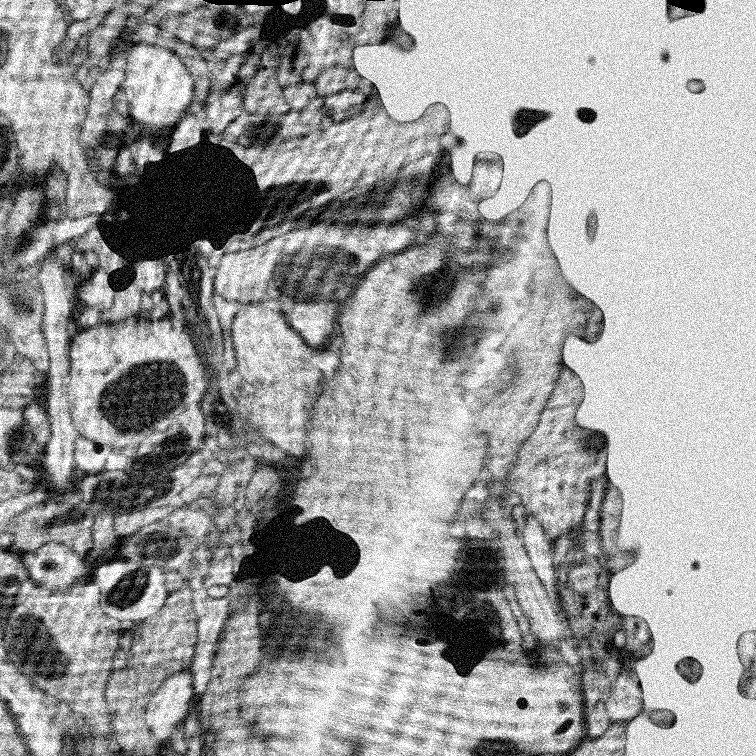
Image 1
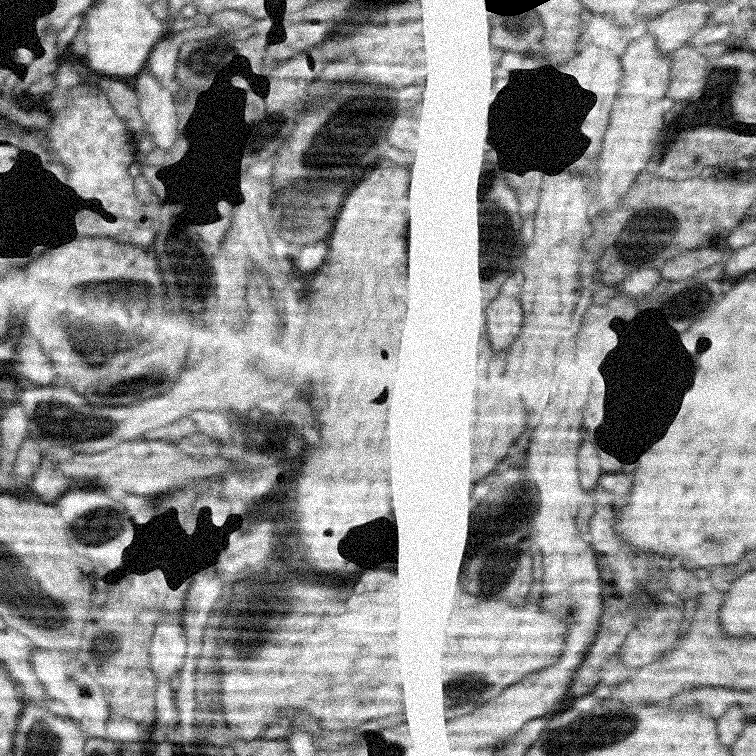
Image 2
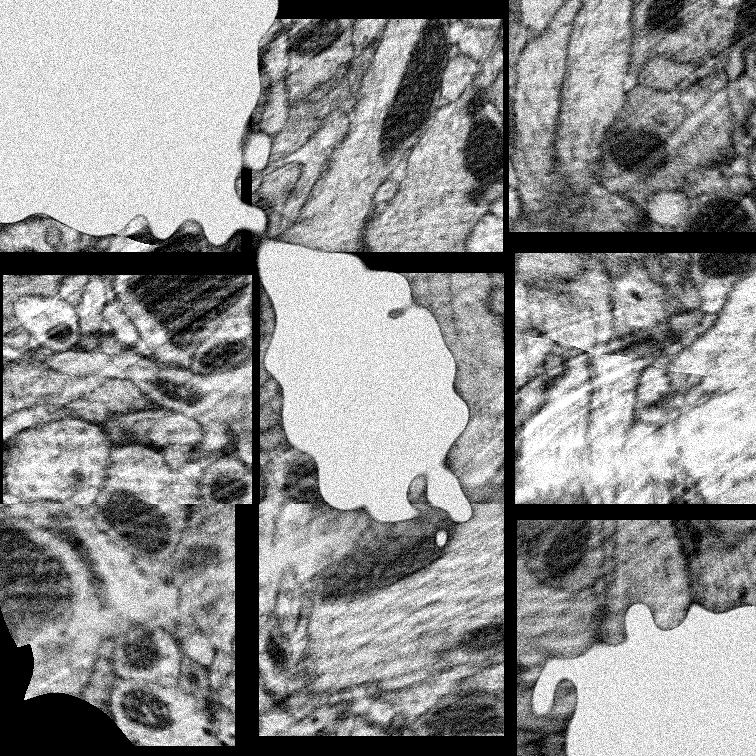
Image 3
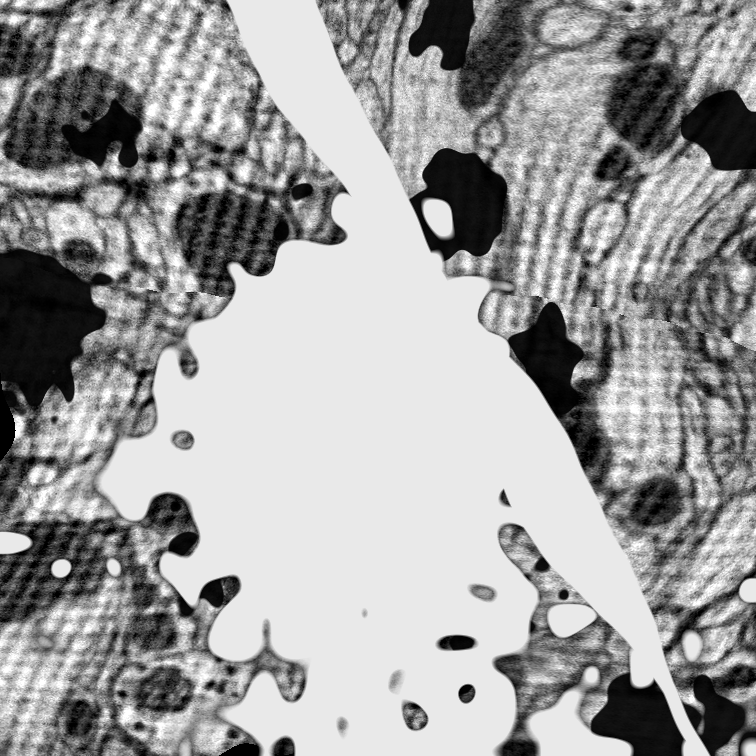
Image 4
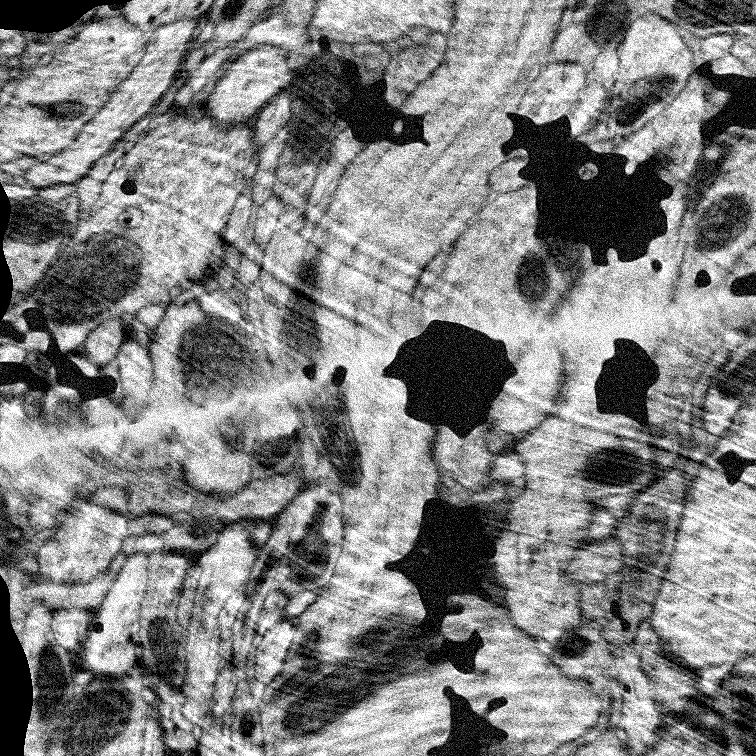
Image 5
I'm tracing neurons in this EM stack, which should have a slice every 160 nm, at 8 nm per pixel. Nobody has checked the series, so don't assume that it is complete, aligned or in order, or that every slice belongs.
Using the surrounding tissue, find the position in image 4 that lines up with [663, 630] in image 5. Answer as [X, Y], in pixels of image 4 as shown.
[745, 498]

